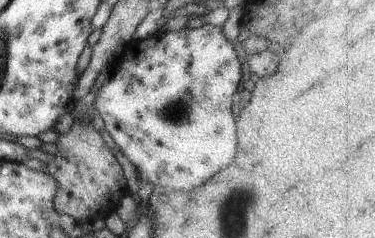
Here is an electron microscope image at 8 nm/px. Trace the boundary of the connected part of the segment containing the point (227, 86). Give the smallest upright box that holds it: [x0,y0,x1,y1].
[92,24,242,191]

